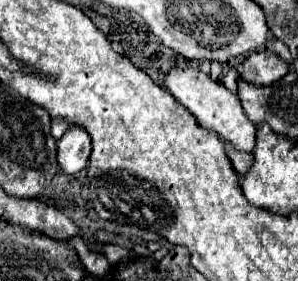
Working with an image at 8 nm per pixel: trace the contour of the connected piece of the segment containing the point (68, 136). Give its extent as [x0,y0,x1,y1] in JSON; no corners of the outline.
[57,125,91,175]

